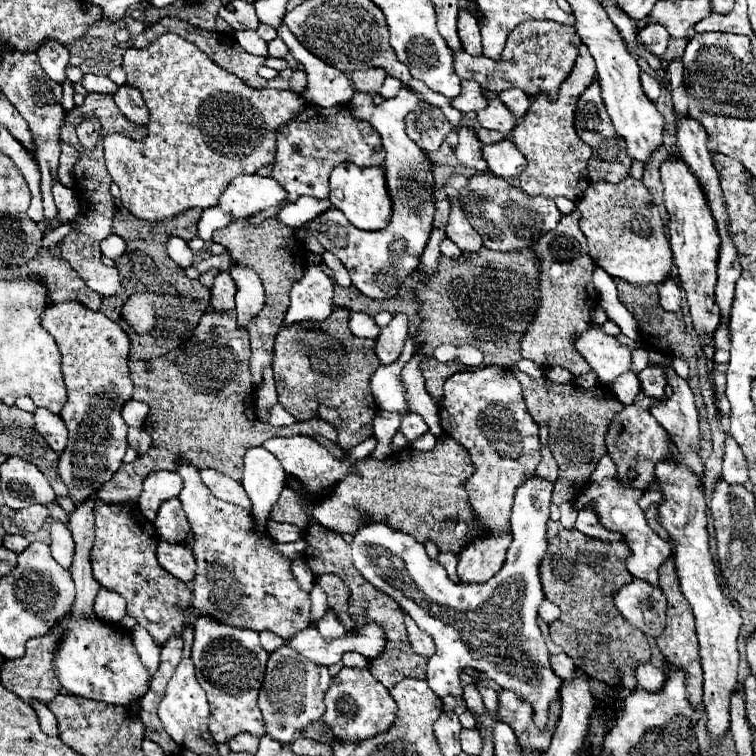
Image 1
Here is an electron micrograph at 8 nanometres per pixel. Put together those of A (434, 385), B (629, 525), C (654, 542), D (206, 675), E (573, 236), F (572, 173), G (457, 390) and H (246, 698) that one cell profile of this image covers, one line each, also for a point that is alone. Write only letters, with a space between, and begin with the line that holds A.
A
B C
D H
E
F
G

